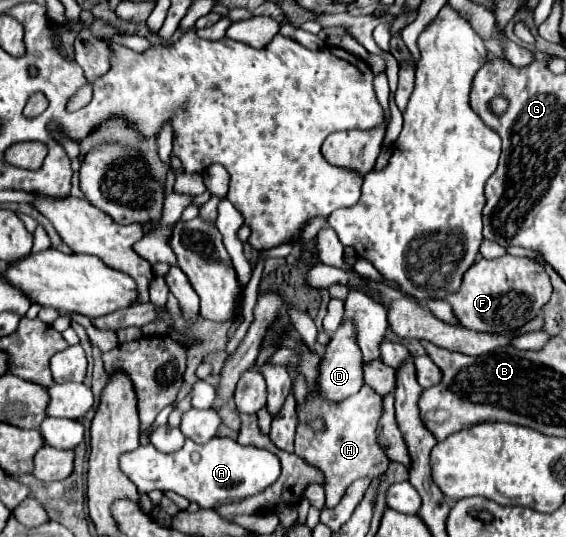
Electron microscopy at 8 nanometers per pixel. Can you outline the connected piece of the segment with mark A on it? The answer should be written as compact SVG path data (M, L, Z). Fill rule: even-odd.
M213 437L205 445L197 445L187 439L177 453L169 455L159 453L151 443L147 443L131 453L123 453L119 457L119 467L127 477L131 477L141 493L149 493L153 489L173 491L189 501L195 501L203 509L213 509L223 501L235 503L257 495L273 485L281 473L279 459L271 451L241 445L231 437Z

